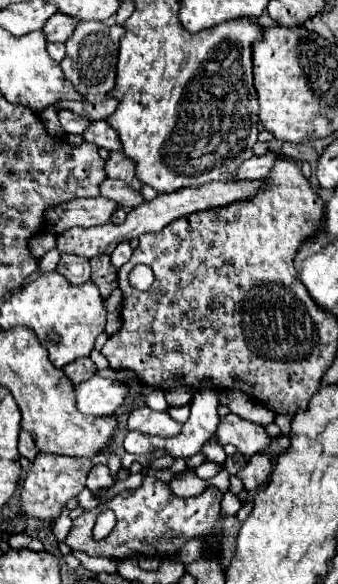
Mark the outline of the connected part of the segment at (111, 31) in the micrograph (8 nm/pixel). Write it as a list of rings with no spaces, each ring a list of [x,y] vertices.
[[[79,22],[77,24],[77,30],[65,42],[67,56],[59,64],[61,64],[65,78],[83,96],[83,100],[79,102],[61,100],[57,104],[59,108],[69,108],[87,120],[105,120],[109,114],[113,114],[117,102],[109,96],[109,92],[115,86],[115,64],[117,64],[117,54],[119,54],[119,40],[123,34],[125,34],[125,28],[119,24],[115,26],[107,26],[103,22]]]

